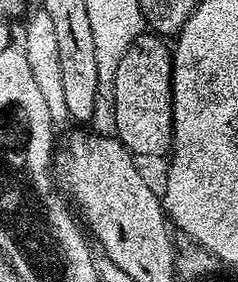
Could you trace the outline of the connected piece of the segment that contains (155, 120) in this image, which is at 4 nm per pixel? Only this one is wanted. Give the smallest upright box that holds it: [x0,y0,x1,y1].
[110,34,172,158]

